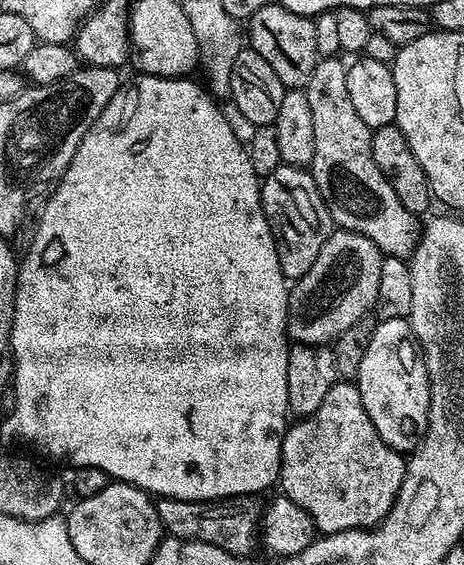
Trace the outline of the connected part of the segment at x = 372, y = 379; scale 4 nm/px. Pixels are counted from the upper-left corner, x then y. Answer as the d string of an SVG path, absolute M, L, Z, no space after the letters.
M407 318L377 321L374 336L370 336L370 344L366 344L366 356L362 356L362 368L358 368L354 381L360 389L362 408L366 408L370 424L378 428L378 436L382 436L382 440L395 450L415 450L428 427L430 380L424 355Z

